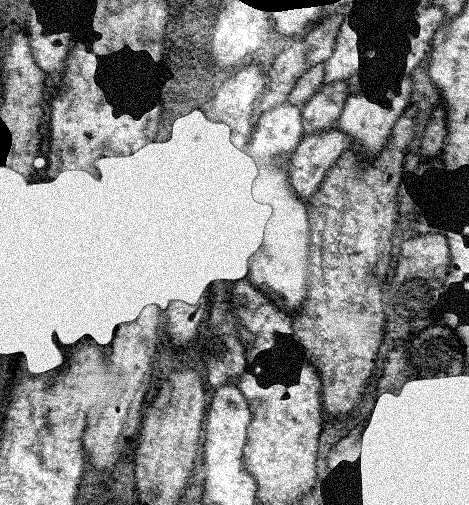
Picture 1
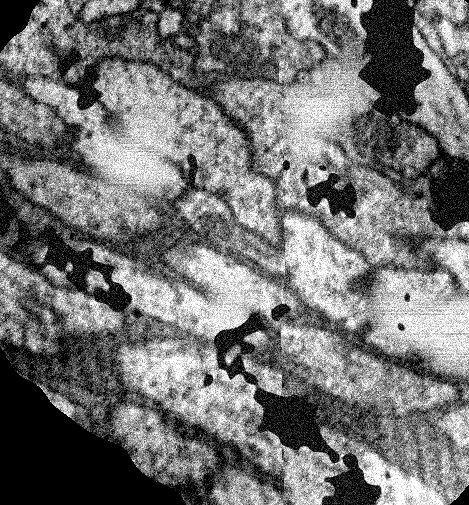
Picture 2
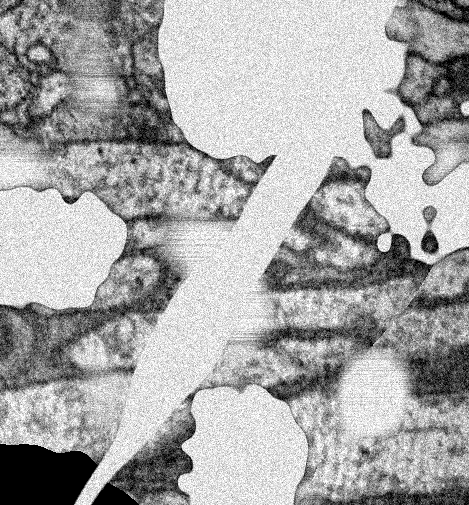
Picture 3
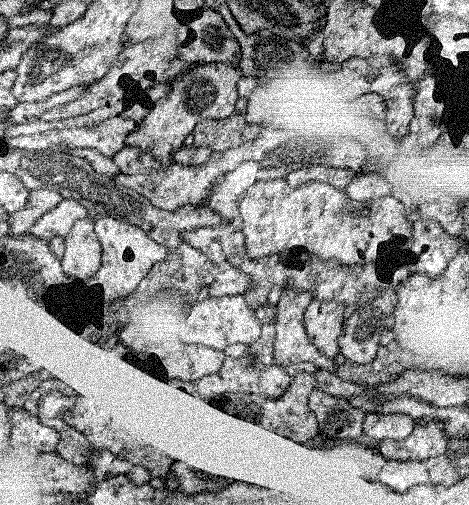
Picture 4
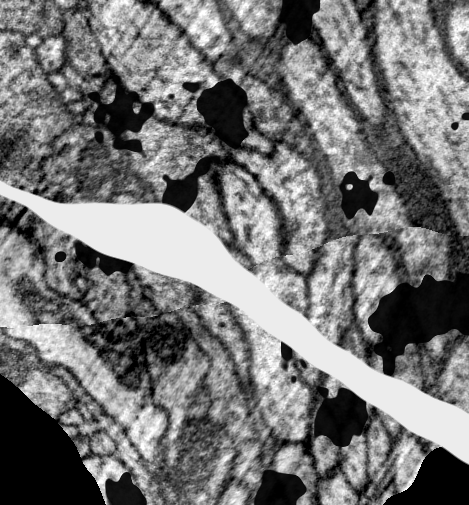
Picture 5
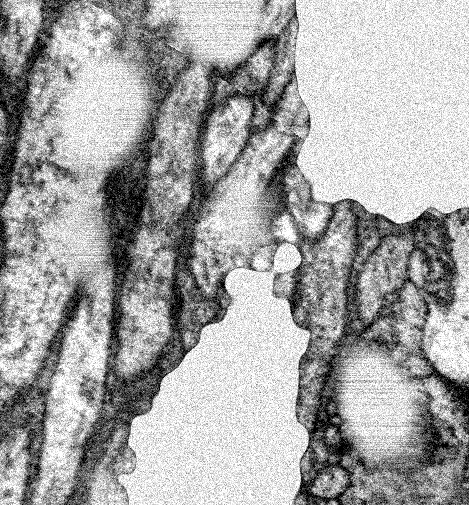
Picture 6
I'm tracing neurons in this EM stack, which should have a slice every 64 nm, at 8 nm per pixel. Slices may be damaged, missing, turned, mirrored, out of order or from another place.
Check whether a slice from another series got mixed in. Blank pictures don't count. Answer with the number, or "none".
4

